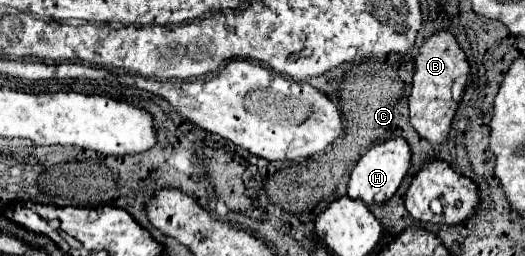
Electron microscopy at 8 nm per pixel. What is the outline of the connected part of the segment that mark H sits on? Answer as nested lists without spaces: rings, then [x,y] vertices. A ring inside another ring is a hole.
[[[401,137],[389,139],[387,143],[379,143],[371,147],[365,155],[361,155],[355,169],[351,171],[347,193],[351,199],[361,199],[367,205],[383,205],[397,193],[409,169],[411,169],[411,147]]]

